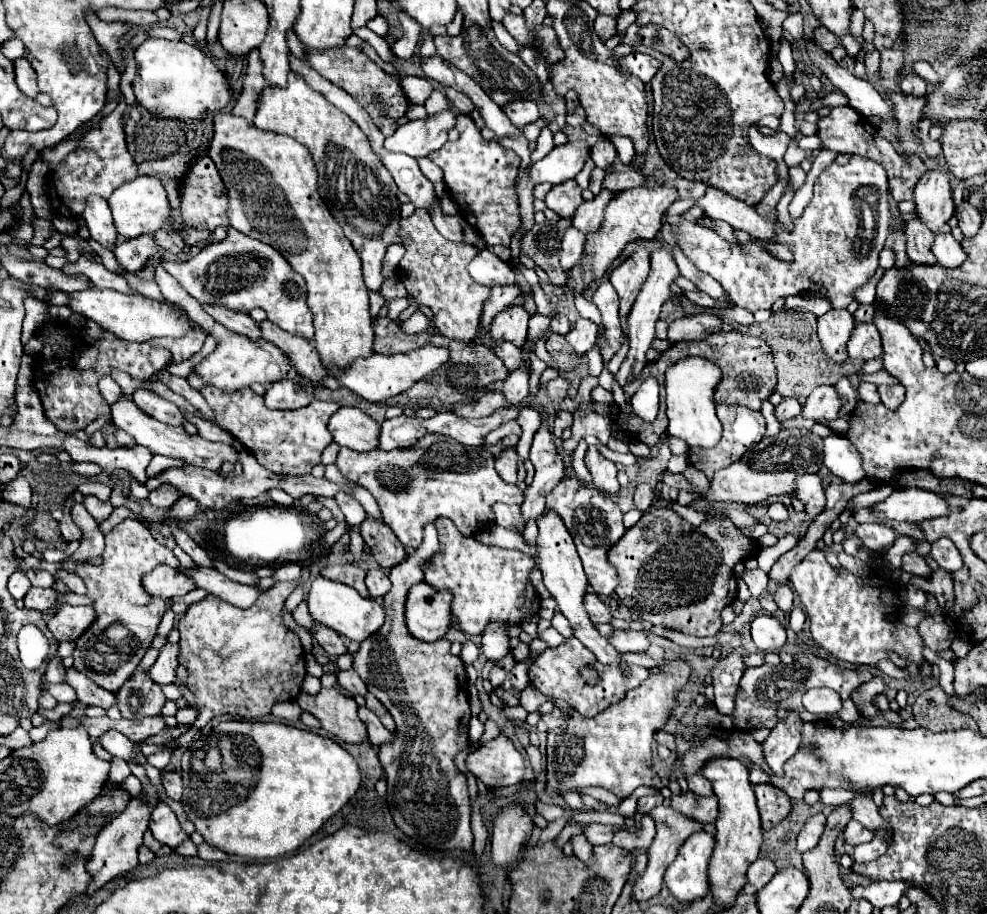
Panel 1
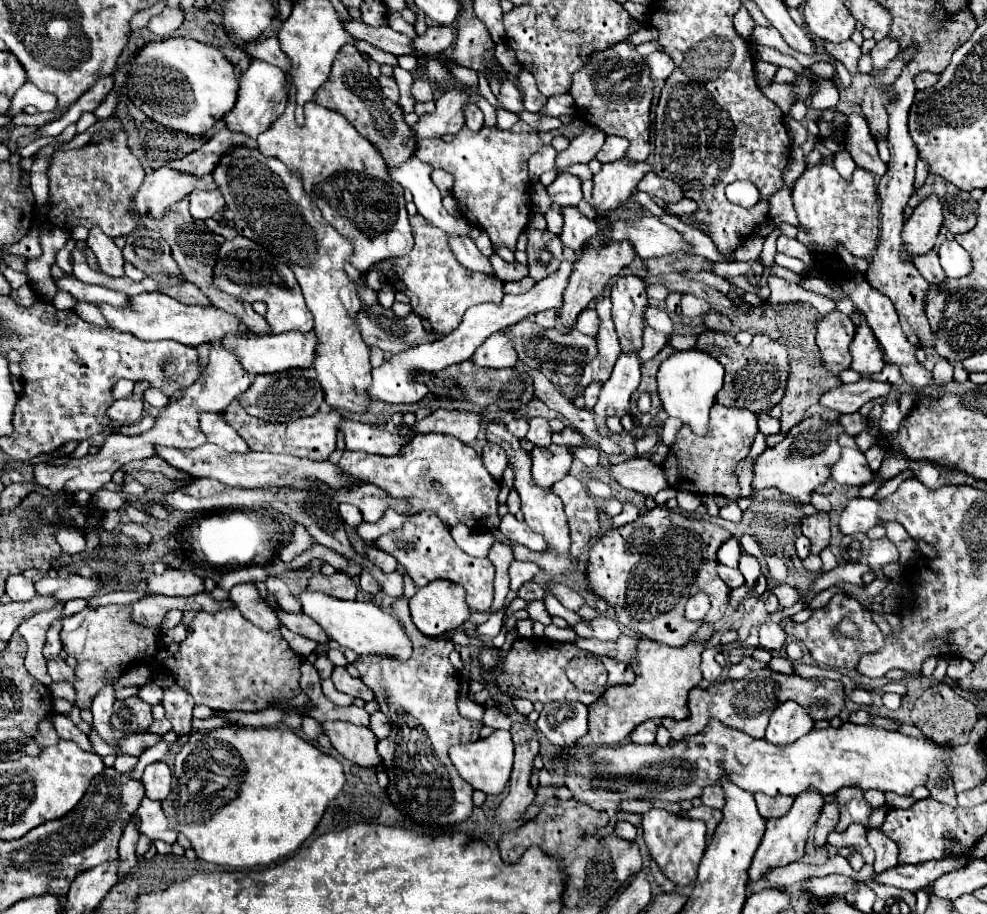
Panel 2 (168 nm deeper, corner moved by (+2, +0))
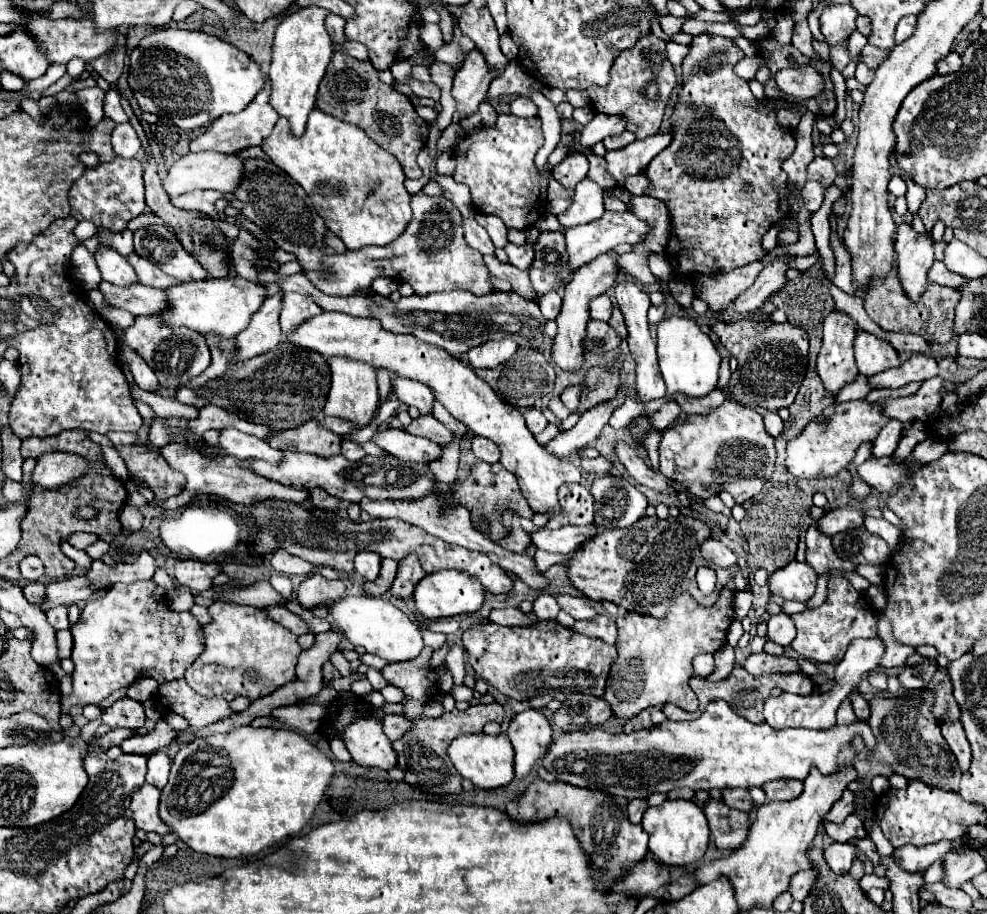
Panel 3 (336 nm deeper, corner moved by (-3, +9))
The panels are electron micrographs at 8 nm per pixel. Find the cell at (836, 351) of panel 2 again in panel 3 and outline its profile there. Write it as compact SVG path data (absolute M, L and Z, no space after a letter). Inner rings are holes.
M833 310L823 322L823 346L817 356L817 374L833 394L859 374L853 354L855 334L857 324L845 312Z

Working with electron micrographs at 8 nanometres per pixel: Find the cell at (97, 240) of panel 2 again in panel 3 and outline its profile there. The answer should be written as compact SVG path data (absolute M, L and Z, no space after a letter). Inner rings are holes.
M99 244L97 252L95 252L95 260L97 266L101 270L101 278L117 284L117 286L129 286L137 282L137 276L131 268L131 264L127 262L127 258L123 254L119 254L117 250L113 250L107 244Z

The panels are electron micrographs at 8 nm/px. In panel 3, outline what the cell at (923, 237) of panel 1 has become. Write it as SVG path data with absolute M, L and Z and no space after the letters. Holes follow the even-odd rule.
M935 260L931 270L929 270L929 280L935 284L943 284L943 286L951 286L951 288L959 288L963 284L963 276L957 276L955 272L949 272L945 268L943 262Z

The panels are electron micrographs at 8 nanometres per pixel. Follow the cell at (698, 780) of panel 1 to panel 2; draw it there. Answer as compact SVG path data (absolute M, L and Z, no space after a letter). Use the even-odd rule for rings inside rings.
M710 785L708 789L704 789L700 799L704 805L714 807L714 809L722 809L726 803L726 795L724 795L724 789L720 785Z

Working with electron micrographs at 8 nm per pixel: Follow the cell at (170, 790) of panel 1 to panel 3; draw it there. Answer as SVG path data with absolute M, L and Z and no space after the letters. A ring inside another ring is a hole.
M153 752L149 756L149 770L147 770L147 782L157 786L157 788L165 788L167 778L169 778L169 770L171 770L171 758L165 752Z

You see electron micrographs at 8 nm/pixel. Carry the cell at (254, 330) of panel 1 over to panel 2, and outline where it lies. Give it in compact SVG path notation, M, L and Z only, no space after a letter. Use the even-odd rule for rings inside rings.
M182 283L182 285L160 285L158 287L160 293L166 293L168 297L180 301L180 303L186 303L186 305L208 305L208 297L204 297L200 293L200 289L196 289L196 285L192 283Z

